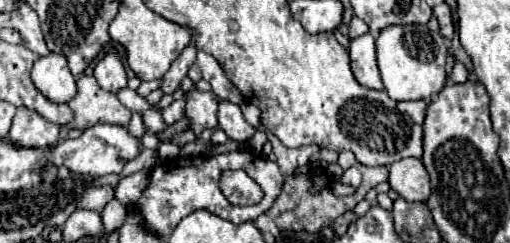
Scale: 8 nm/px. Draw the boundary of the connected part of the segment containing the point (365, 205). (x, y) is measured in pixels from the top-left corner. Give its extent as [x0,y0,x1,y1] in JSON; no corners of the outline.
[353,189,377,217]

